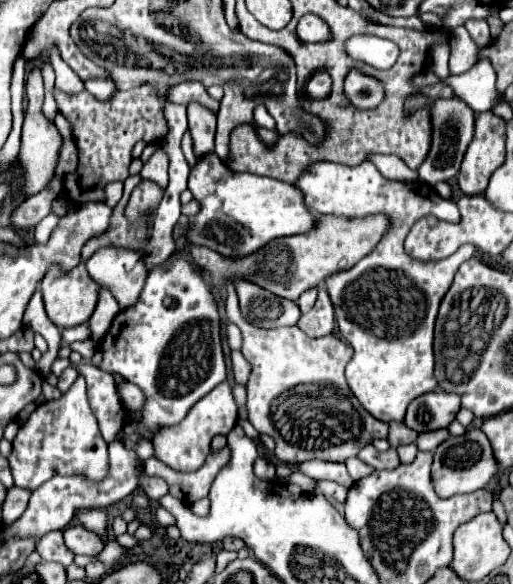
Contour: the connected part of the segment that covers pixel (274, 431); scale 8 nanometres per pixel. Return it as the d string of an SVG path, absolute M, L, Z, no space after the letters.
M228 283L228 299L226 299L226 315L228 321L238 325L242 331L242 355L250 363L252 371L246 383L248 391L248 417L250 423L260 431L268 433L276 441L274 455L288 465L300 465L304 461L312 459L324 459L324 461L336 461L344 463L350 457L356 457L358 451L372 443L372 439L386 439L388 435L388 423L374 419L352 395L346 379L344 379L344 367L352 359L352 347L344 341L340 341L334 335L312 339L304 331L294 327L280 327L280 329L260 329L252 327L240 313L238 297Z

